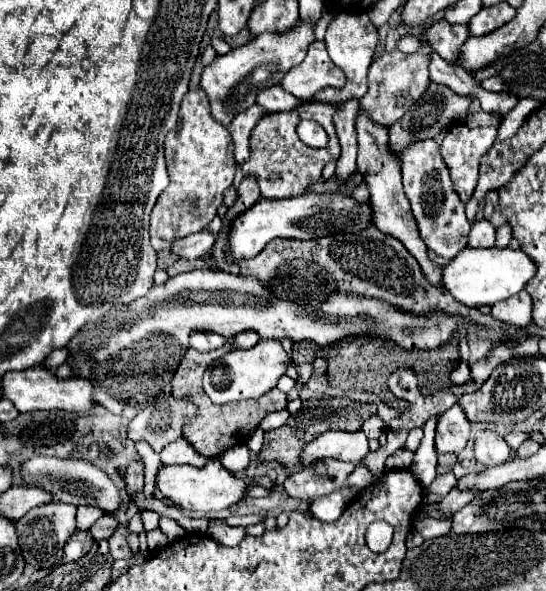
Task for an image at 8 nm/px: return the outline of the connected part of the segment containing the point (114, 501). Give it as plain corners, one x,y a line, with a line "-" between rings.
32,457
22,465
24,485
40,487
52,493
54,501
72,503
72,505
98,505
102,511
114,511
120,507
122,497
114,483
108,479
104,471
100,471
90,461
76,461
76,459
58,459
58,457

